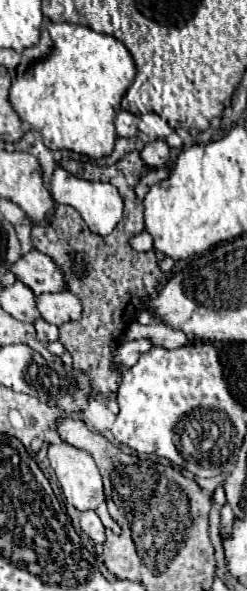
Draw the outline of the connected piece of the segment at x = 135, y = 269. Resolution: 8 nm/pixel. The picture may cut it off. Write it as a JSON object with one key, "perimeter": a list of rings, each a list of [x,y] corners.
{"perimeter":[[[137,150],[125,154],[113,166],[87,166],[71,158],[59,160],[59,166],[87,180],[99,180],[113,184],[123,202],[123,218],[115,232],[101,238],[93,234],[81,216],[69,206],[57,206],[47,224],[33,224],[31,242],[33,248],[47,254],[61,270],[65,288],[81,300],[83,312],[77,322],[65,322],[59,326],[59,342],[73,356],[73,368],[89,376],[89,384],[97,394],[111,396],[119,388],[119,372],[111,368],[111,354],[117,348],[125,328],[133,322],[133,316],[141,310],[141,300],[157,292],[163,272],[157,266],[155,252],[135,252],[129,244],[131,236],[143,232],[143,202],[137,200],[133,188],[141,178],[143,160]]]}

